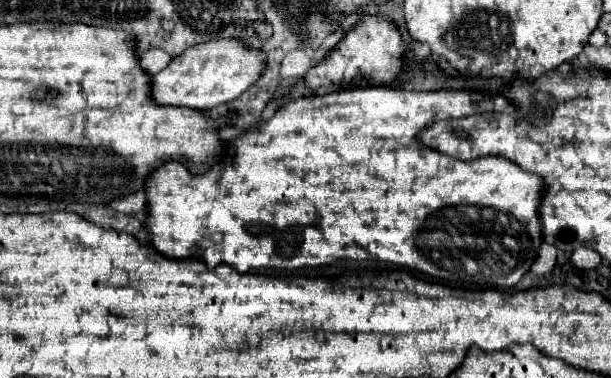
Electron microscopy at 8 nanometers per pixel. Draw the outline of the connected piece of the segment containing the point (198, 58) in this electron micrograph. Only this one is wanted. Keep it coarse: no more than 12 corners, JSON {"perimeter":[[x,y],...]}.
{"perimeter":[[240,40],[194,44],[152,76],[160,106],[216,108],[262,74]]}

